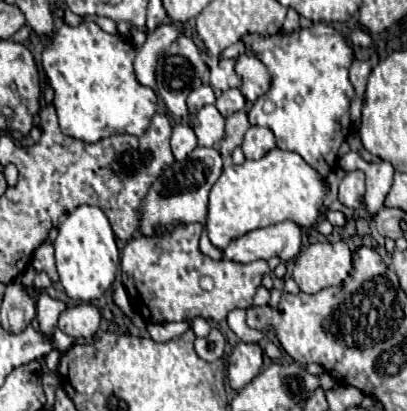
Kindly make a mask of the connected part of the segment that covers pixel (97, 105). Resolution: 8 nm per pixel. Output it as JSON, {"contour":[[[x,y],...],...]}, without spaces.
{"contour":[[[95,22],[55,30],[49,46],[43,50],[43,68],[55,90],[53,106],[57,110],[61,132],[85,144],[95,144],[113,134],[143,136],[155,112],[157,96],[135,80],[135,46],[119,36],[103,32]]]}

